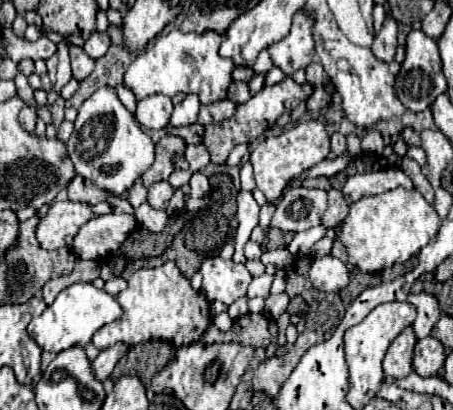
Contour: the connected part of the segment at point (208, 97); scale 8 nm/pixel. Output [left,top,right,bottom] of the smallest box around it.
[124,30,236,104]

